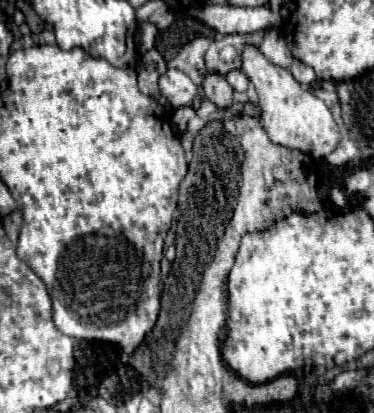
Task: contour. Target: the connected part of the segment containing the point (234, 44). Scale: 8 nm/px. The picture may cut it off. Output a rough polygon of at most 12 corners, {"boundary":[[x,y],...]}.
{"boundary":[[267,30],[226,35],[206,51],[206,67],[240,69],[247,44],[258,47]]}

